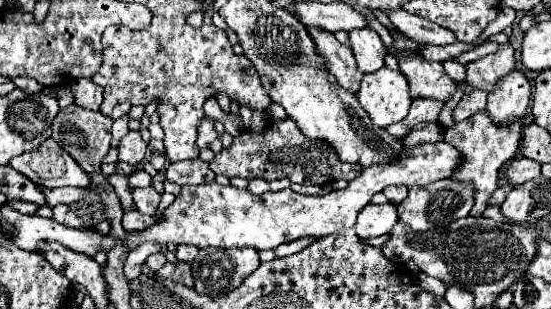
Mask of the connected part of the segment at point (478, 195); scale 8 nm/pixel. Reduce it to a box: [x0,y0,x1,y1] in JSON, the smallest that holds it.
[445,111,521,215]

